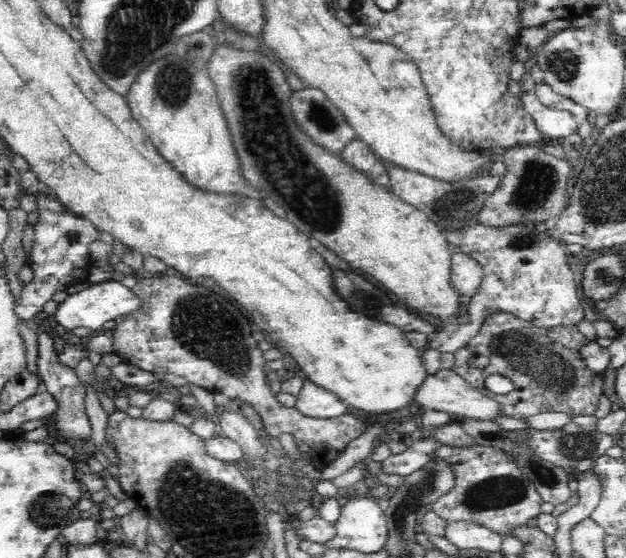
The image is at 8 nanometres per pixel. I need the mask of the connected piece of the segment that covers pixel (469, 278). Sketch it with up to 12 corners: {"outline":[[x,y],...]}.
{"outline":[[465,252],[452,254],[451,282],[461,295],[475,295],[481,263]]}

